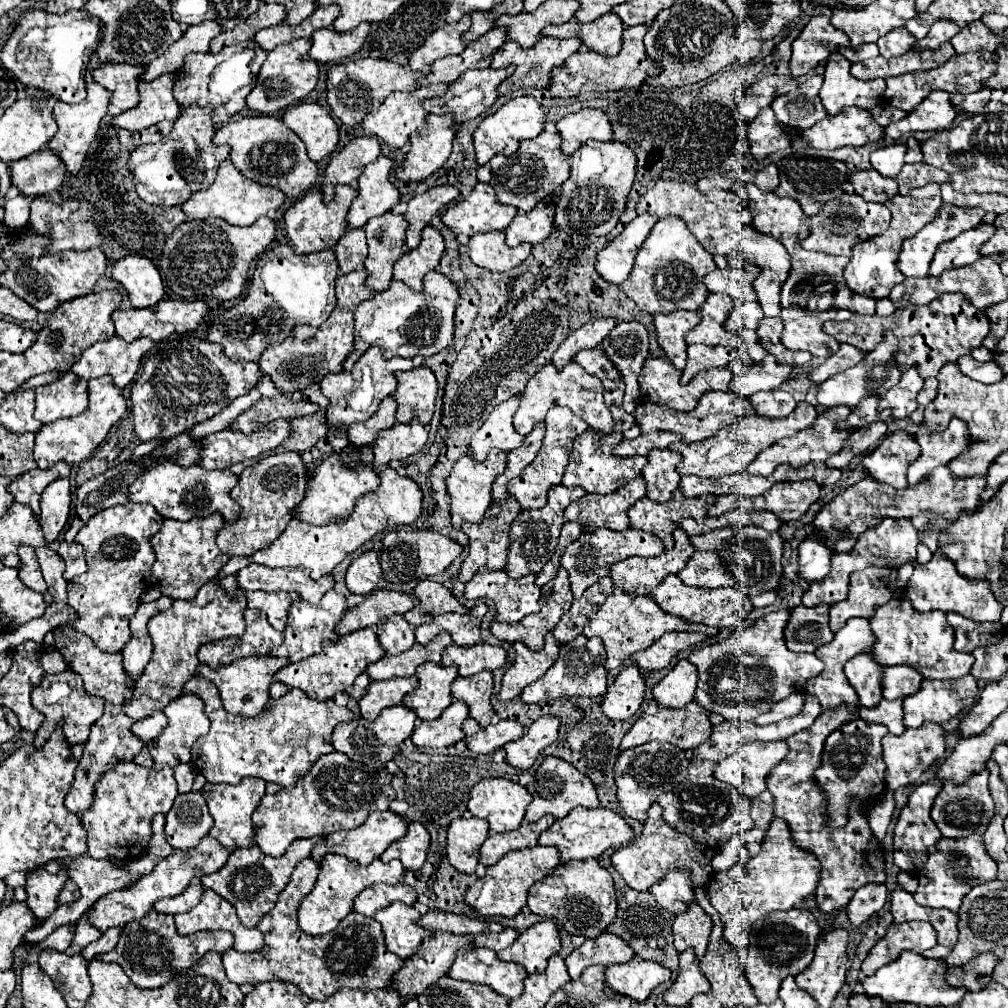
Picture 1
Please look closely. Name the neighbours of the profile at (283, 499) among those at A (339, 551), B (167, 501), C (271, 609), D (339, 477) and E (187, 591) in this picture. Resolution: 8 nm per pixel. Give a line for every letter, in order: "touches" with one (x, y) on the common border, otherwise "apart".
A: touches (274, 539)
B: touches (234, 502)
C: apart
D: touches (302, 497)
E: touches (216, 543)

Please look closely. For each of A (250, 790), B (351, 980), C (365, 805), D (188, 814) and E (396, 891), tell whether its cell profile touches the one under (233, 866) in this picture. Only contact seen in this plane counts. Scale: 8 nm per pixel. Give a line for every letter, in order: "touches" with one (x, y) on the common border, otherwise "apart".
A: touches (243, 848)
B: touches (282, 890)
C: touches (288, 845)
D: apart
E: apart

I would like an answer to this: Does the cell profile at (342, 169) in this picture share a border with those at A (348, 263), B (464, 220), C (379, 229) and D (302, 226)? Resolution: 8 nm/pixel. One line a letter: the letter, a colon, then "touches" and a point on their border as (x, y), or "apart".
A: apart
B: apart
C: apart
D: touches (333, 191)

